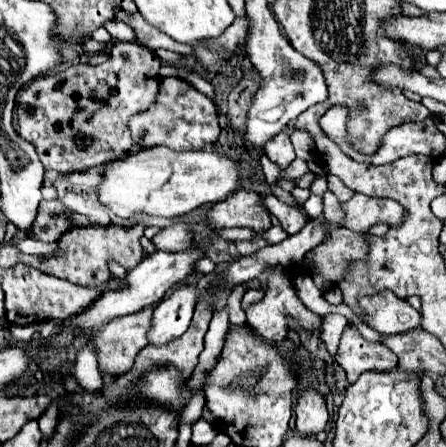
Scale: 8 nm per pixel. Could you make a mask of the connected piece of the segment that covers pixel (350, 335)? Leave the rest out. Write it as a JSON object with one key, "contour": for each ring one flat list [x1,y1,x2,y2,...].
{"contour":[[346,326,340,338,336,362,344,368,348,382,354,384,364,372,390,372,396,368,396,354,378,342,366,342,354,326]]}

